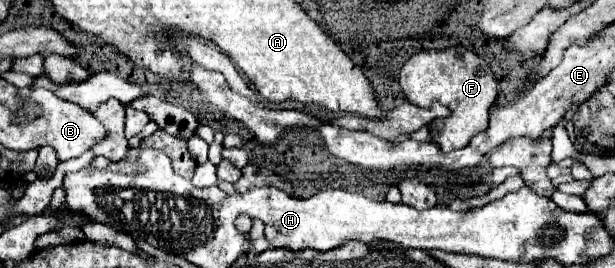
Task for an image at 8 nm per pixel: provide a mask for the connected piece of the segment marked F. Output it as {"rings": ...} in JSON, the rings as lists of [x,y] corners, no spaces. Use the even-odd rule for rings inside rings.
{"rings":[[[466,48],[428,50],[418,52],[406,60],[400,70],[400,88],[408,102],[418,108],[432,108],[434,102],[450,108],[450,116],[436,118],[428,124],[430,140],[438,144],[442,152],[452,152],[468,146],[474,134],[488,128],[488,110],[498,96],[498,86],[490,66]]]}

